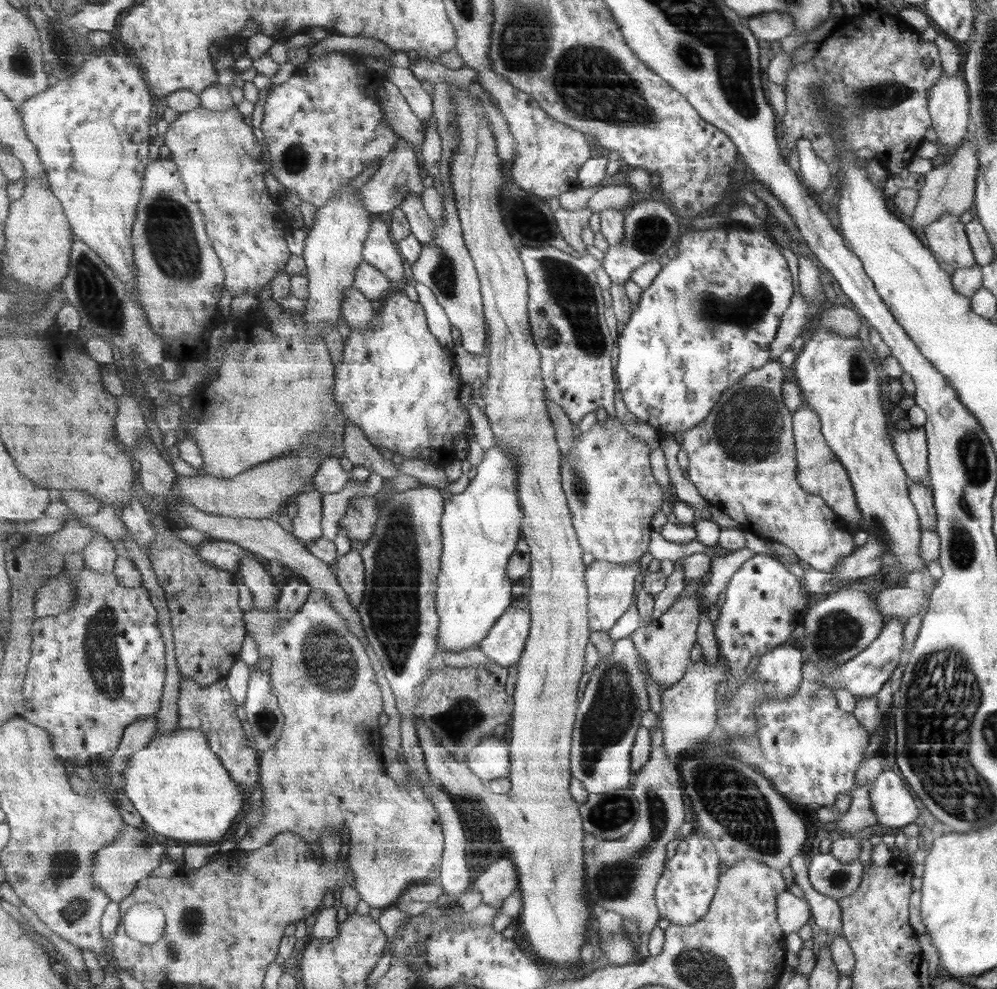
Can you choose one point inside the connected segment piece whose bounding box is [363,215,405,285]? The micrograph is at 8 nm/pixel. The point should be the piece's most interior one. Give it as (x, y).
(380, 249)

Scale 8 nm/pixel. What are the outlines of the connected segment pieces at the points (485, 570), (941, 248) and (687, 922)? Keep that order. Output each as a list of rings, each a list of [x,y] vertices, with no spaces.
[[[495,446],[485,454],[485,460],[477,468],[477,475],[461,494],[455,494],[446,502],[442,518],[443,550],[441,573],[438,576],[438,613],[440,616],[440,649],[461,652],[480,646],[490,634],[494,624],[515,601],[511,594],[513,582],[508,575],[509,562],[522,536],[522,524],[526,514],[517,492],[517,462],[503,448]]]
[[[952,214],[939,215],[935,222],[923,228],[927,248],[937,259],[953,266],[963,268],[977,265],[972,255],[964,226]]]
[[[687,836],[683,838],[676,853],[667,861],[656,888],[656,898],[660,916],[673,926],[693,926],[709,911],[710,902],[717,890],[719,860],[717,849],[707,837]]]

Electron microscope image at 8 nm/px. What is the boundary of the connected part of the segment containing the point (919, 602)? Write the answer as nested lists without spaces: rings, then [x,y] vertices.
[[[889,587],[883,589],[879,594],[874,596],[872,600],[883,616],[896,616],[897,619],[907,620],[910,616],[916,615],[919,611],[926,610],[924,592],[909,587]]]

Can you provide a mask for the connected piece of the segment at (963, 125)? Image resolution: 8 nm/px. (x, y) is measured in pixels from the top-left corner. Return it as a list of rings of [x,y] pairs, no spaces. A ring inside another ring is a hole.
[[[939,75],[937,83],[927,92],[926,112],[930,127],[945,148],[964,142],[969,120],[967,88],[961,76]]]

